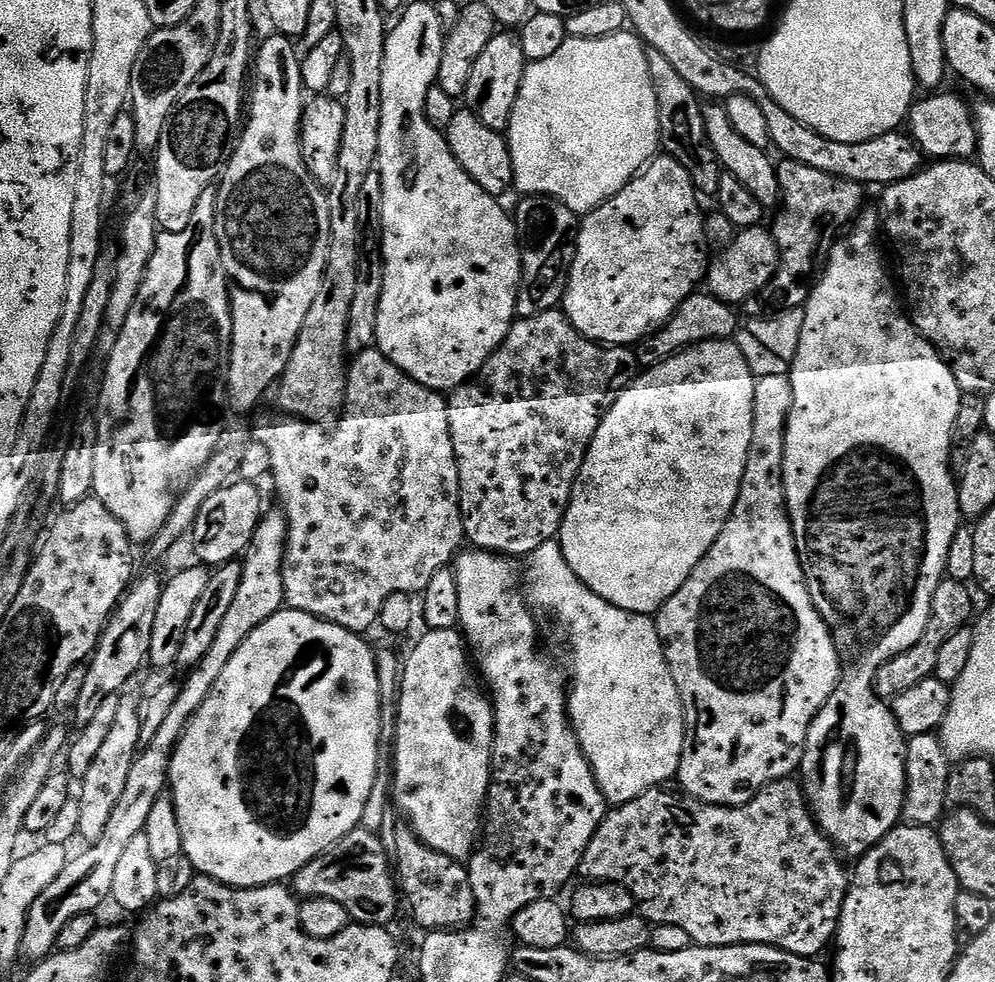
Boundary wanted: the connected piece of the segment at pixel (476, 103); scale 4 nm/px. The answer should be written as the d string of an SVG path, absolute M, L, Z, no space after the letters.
M508 30L497 31L496 35L490 38L490 42L486 42L486 50L482 50L482 54L478 54L474 62L470 82L466 82L466 90L462 97L463 107L490 130L507 133L510 114L514 110L514 102L522 86L525 67L526 61L519 35Z

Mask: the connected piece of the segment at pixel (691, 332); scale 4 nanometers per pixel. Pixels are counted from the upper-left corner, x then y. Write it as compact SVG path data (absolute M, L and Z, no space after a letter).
M707 290L692 292L674 310L672 317L660 325L648 336L642 337L634 345L637 365L651 366L661 364L666 358L684 352L690 346L710 342L711 340L732 340L738 331L736 325L737 309L733 305L722 302L717 296Z

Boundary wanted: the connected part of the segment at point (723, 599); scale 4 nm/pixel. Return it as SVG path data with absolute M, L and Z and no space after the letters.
M774 374L770 378L759 378L754 386L754 410L752 411L752 429L750 430L750 450L746 454L746 470L742 474L742 482L738 490L738 502L734 502L734 510L730 510L730 518L726 526L722 526L722 534L710 546L710 550L694 566L690 578L662 605L655 613L654 619L658 638L664 647L666 666L670 666L670 678L674 678L674 686L678 686L678 694L684 707L684 745L678 781L683 795L692 796L703 804L716 804L720 808L737 808L750 802L767 784L776 780L789 779L799 769L804 757L804 744L808 741L808 731L812 720L818 714L834 692L834 686L840 681L840 651L832 641L832 629L827 622L814 610L810 602L808 588L804 584L804 571L796 553L796 543L792 538L792 527L788 518L788 507L784 497L784 451L786 450L786 422L792 409L794 392L788 376Z

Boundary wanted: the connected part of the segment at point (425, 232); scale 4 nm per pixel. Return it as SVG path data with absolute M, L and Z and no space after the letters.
M435 3L412 4L399 13L400 21L387 29L384 38L384 57L382 58L382 118L378 126L378 154L376 168L380 173L382 184L382 206L380 207L380 254L384 266L382 290L378 302L376 315L376 342L375 347L394 366L401 368L410 378L414 378L422 386L432 388L441 394L455 390L461 384L469 383L483 369L484 363L495 354L497 346L506 338L506 334L517 319L516 289L520 286L520 241L516 239L516 221L506 209L500 205L497 197L486 194L462 166L458 166L458 158L448 145L448 137L443 131L434 126L426 118L422 105L426 100L430 85L435 81L438 62L442 58L446 29L438 18Z

